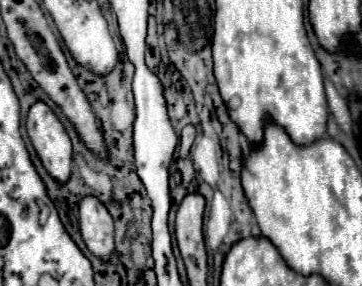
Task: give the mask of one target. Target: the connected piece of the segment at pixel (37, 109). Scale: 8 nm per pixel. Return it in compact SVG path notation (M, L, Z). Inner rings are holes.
M36 103L30 107L26 131L50 177L60 185L68 183L72 173L72 143L64 131L64 125L48 105Z

